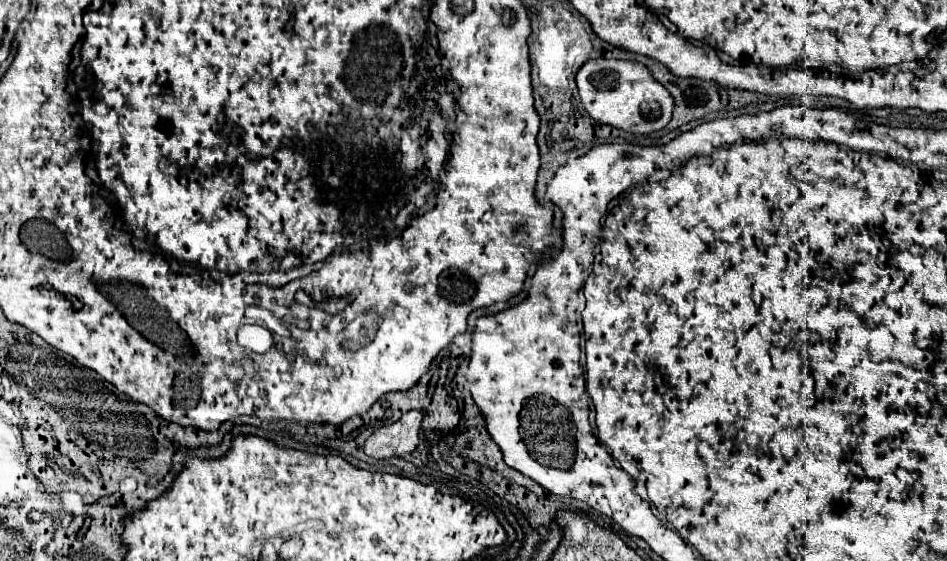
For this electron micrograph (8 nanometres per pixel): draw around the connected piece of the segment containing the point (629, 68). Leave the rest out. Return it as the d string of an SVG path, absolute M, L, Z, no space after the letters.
M606 58L590 60L582 66L582 70L578 70L576 84L584 110L600 124L608 124L632 134L650 134L662 130L672 118L674 98L640 62Z

